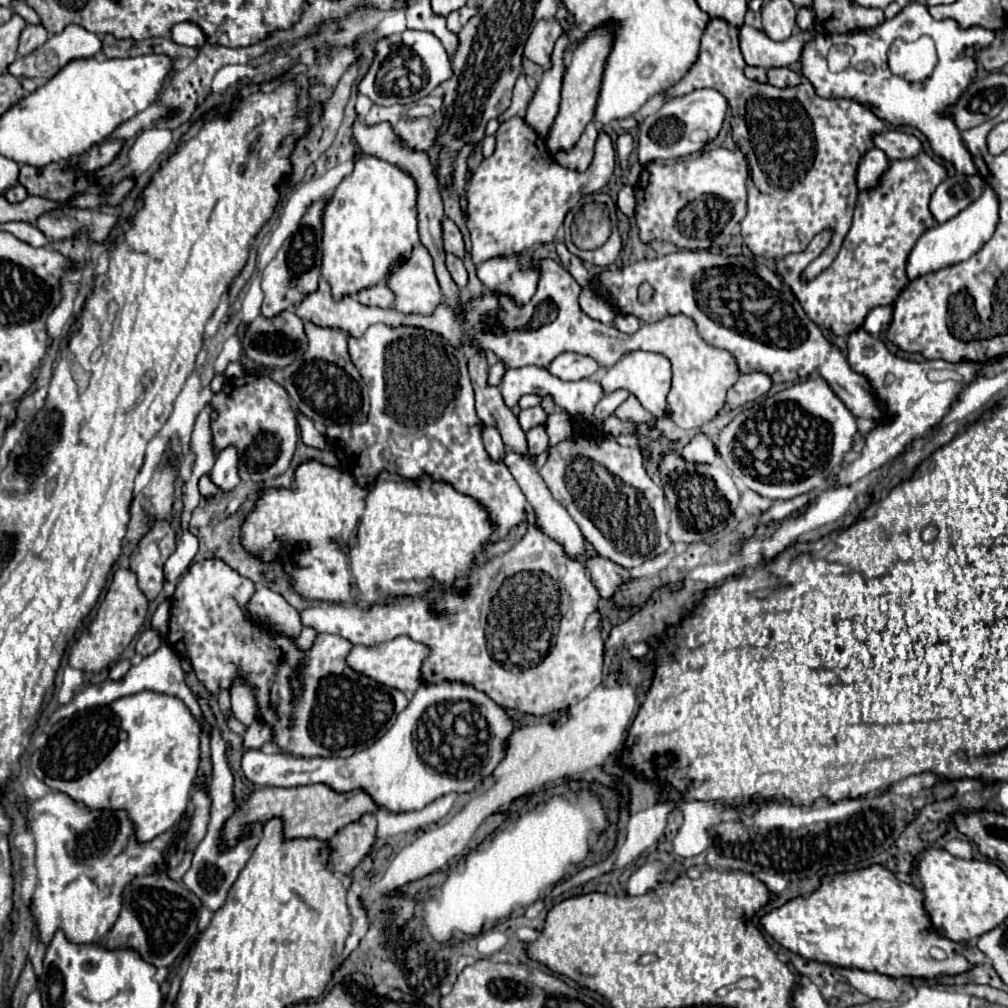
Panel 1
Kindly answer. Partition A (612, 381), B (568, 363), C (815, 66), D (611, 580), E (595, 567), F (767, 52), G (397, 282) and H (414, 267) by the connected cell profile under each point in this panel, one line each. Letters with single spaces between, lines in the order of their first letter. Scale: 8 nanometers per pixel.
A
B
C
D E
F
G H

